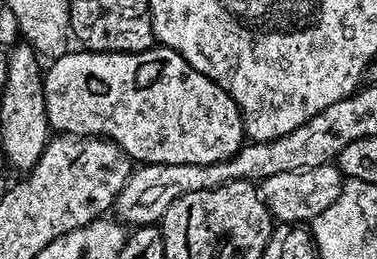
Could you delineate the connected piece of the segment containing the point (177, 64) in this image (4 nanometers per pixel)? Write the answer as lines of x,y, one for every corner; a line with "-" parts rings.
154,45
148,51
136,51
135,53
76,50
69,52
66,50
64,53
58,54
52,60
54,63
50,67
48,64
47,70
43,75
47,121
54,132
63,135
84,135
86,137
109,139
112,143
118,143
129,154
130,159
141,165
146,163
158,163
159,165
209,165
229,159
246,142
245,123
241,120
241,111
235,105
235,101
219,84
211,81
211,77
199,73
199,69
192,67
183,56
175,53
170,47

